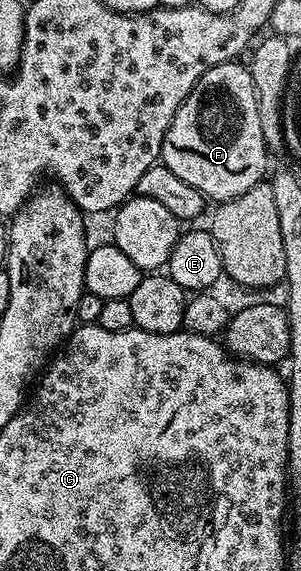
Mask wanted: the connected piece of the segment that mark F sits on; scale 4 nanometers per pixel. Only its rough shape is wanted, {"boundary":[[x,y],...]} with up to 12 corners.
{"boundary":[[210,67],[162,164],[212,203],[265,180],[252,76]]}

